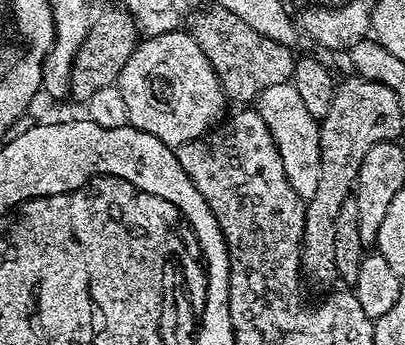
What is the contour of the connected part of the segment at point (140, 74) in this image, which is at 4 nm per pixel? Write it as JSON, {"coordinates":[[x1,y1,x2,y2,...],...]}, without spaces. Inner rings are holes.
{"coordinates":[[185,32,164,33,144,38,131,55,131,59,127,59,115,82,123,93,124,102,127,103,128,124,155,135,164,145,170,147,186,145,189,141,199,139,204,133,208,133,222,120,226,112,225,105,227,106,225,92,221,89,207,55,203,55,203,47,199,47,192,32]]}

